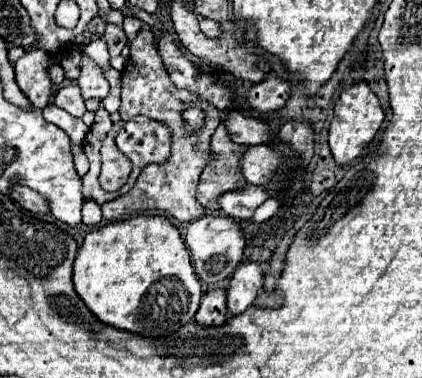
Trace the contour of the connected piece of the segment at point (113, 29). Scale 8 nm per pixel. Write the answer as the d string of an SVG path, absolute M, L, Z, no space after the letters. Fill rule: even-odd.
M107 24L107 30L105 30L103 38L105 38L107 44L109 44L109 54L111 54L111 56L121 54L121 50L123 50L125 44L127 44L127 36L125 36L123 28L119 28L119 26L115 26L115 24Z

